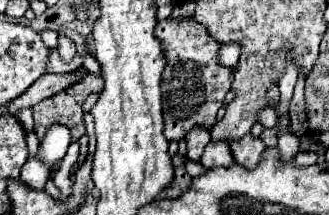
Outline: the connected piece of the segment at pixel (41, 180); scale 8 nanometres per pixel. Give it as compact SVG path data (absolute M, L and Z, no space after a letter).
M27 159L27 163L23 165L21 169L21 181L29 187L35 187L35 189L43 189L45 183L49 179L49 169L37 159Z

